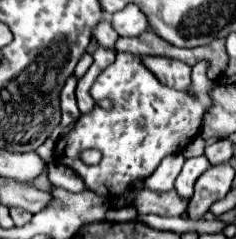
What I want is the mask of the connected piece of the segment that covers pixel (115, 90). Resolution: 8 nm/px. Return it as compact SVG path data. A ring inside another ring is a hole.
M117 53L115 63L111 63L97 77L97 81L91 87L91 97L95 101L109 99L111 109L103 109L103 107L95 105L95 109L91 113L81 115L77 125L73 127L73 131L67 133L65 137L61 137L55 143L55 161L71 167L73 171L77 171L83 177L89 191L93 191L93 193L97 193L101 197L117 197L117 195L125 193L137 179L149 177L157 169L157 165L161 163L163 157L183 151L183 147L187 147L191 143L191 139L197 137L203 113L211 105L211 99L209 99L207 91L209 91L209 87L213 83L211 83L211 79L207 79L205 71L207 71L207 63L205 61L197 63L193 67L193 73L191 73L189 91L175 91L175 89L169 89L169 87L161 85L155 79L155 75L151 75L151 71L147 71L147 67L143 67L143 59L139 55L135 57L131 53ZM87 149L99 149L103 153L101 163L85 165L81 161L81 153L87 151Z

